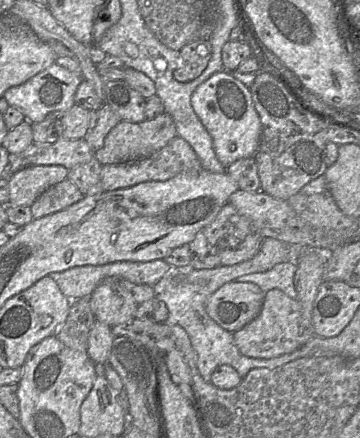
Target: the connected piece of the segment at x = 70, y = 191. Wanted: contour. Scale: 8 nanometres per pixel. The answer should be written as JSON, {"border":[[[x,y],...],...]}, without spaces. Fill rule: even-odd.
{"border":[[[65,179],[45,190],[30,206],[33,218],[63,210],[84,197],[78,187]]]}

